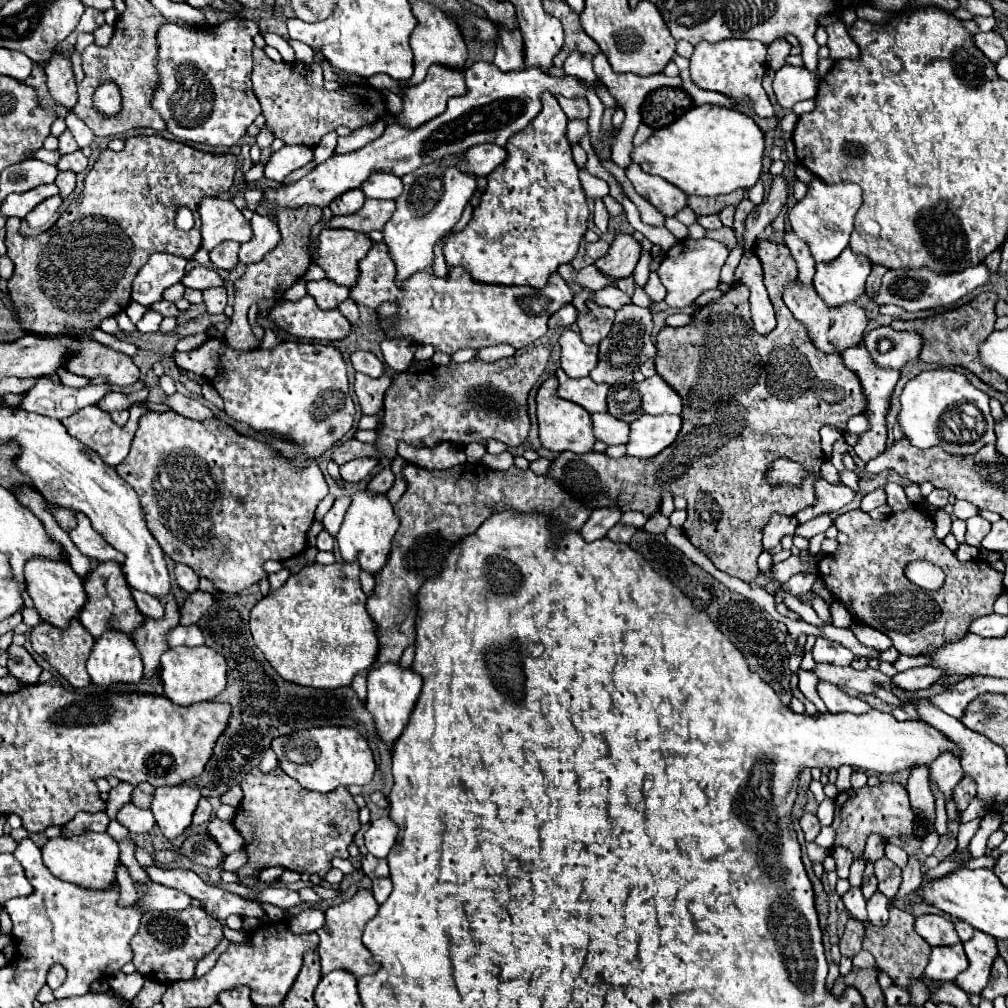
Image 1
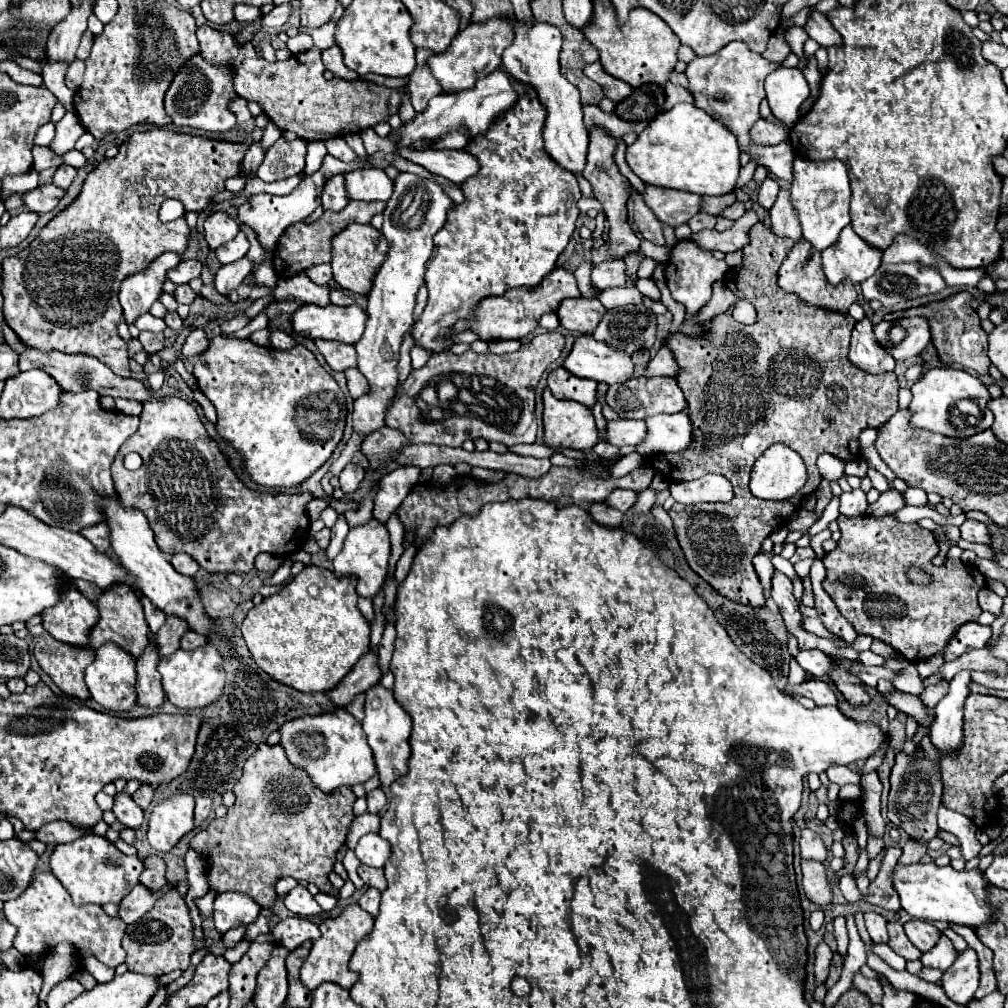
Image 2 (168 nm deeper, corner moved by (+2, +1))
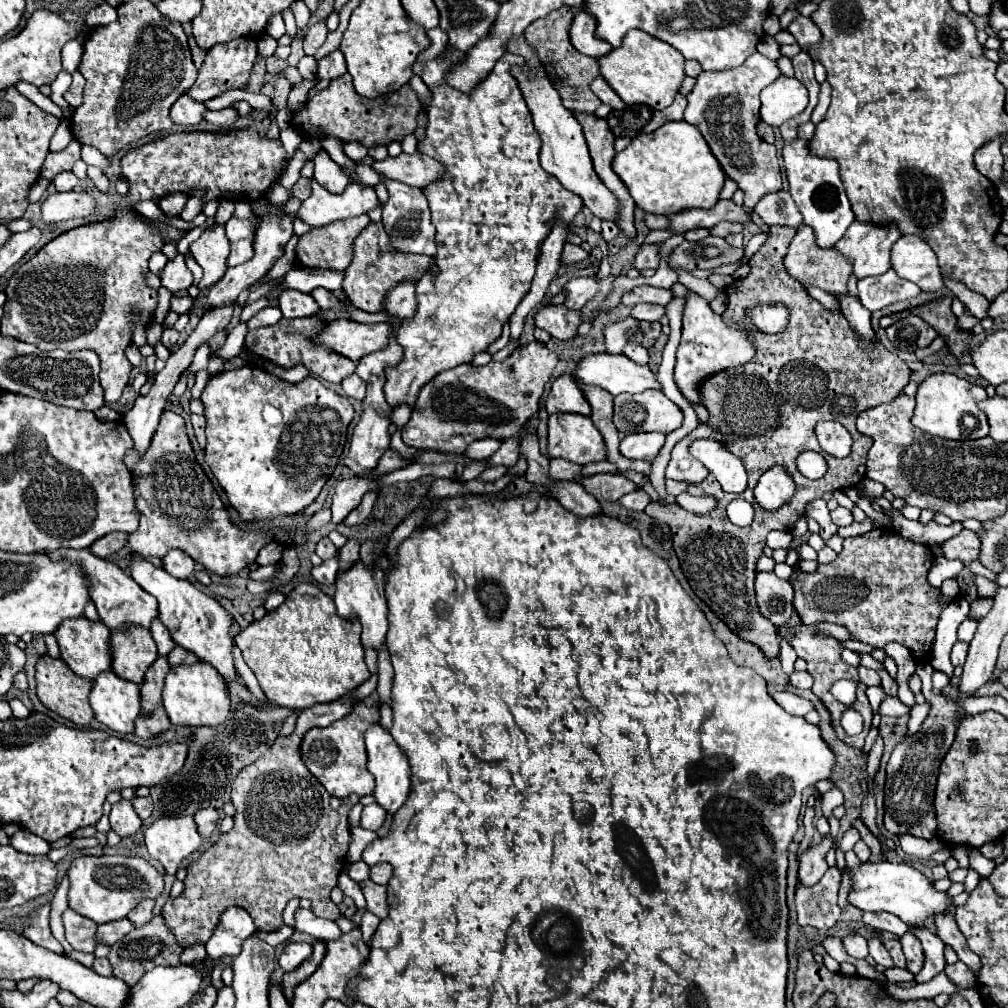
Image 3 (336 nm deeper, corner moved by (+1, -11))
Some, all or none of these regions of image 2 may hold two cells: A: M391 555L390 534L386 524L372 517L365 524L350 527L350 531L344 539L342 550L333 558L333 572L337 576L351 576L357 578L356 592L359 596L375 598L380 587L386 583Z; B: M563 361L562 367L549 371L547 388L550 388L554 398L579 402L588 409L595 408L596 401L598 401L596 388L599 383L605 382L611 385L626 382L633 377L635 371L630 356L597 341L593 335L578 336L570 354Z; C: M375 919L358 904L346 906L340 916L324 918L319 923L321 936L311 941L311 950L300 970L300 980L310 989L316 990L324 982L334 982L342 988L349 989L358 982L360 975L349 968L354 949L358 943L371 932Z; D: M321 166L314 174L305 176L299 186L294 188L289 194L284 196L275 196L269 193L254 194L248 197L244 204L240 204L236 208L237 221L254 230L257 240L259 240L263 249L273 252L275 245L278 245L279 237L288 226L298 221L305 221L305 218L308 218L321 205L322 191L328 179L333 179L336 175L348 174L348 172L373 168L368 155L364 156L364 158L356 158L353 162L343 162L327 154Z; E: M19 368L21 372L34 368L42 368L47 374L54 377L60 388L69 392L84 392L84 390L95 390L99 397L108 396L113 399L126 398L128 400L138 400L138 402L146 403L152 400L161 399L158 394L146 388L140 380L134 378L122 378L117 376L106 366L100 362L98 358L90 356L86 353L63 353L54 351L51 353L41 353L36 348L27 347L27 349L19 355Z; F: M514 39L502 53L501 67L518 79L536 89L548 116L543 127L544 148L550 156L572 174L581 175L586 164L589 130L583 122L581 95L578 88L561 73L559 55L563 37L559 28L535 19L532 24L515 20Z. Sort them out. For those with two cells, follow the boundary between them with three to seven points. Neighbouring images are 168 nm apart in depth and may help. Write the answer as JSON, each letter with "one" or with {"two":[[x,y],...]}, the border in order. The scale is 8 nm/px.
{"A":"one","B":{"two":[[562,367],[579,377],[593,379],[598,383]]},"C":"one","D":"one","E":"one","F":"one"}

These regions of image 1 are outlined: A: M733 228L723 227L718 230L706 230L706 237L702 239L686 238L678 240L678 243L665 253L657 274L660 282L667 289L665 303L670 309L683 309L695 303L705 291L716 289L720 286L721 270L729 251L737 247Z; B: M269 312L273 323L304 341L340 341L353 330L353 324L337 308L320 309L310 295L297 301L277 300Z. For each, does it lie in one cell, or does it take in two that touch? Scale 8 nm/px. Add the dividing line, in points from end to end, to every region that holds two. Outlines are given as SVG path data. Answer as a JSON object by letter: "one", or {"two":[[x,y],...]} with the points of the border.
{"A":{"two":[[705,238],[714,238],[720,241],[728,252]]},"B":"one"}

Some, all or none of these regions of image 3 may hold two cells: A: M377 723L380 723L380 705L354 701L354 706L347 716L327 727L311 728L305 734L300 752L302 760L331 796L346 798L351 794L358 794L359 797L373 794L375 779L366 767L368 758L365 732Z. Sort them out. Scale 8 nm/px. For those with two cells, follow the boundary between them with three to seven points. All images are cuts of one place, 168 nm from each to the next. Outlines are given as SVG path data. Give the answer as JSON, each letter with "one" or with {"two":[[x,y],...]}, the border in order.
{"A":"one"}

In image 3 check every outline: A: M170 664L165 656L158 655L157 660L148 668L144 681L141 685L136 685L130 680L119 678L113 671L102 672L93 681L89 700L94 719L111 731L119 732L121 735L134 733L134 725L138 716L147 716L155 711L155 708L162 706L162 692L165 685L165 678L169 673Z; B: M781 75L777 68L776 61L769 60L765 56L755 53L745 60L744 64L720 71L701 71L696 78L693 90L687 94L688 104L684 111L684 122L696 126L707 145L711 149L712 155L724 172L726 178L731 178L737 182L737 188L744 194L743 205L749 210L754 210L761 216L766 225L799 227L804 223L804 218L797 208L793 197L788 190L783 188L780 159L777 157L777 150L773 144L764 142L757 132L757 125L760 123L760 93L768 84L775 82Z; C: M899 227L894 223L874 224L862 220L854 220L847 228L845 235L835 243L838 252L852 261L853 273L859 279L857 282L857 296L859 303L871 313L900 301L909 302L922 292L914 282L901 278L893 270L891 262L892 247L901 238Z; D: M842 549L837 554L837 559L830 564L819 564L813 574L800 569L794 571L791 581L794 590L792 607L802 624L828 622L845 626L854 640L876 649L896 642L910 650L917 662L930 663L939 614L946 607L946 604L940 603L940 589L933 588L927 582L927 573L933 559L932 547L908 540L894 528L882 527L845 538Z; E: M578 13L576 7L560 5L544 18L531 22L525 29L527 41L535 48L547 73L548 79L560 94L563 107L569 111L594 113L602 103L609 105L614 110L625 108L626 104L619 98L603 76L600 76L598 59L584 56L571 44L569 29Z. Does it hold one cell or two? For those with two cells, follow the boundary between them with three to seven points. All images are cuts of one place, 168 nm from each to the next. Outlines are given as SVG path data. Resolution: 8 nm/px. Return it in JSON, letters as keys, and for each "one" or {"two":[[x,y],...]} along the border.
{"A":{"two":[[140,685],[140,700],[140,714]]},"B":{"two":[[783,189],[767,193],[753,209]]},"C":{"two":[[891,266],[883,273],[867,275],[859,279]]},"D":"one","E":{"two":[[599,74],[589,86],[601,103]]}}

